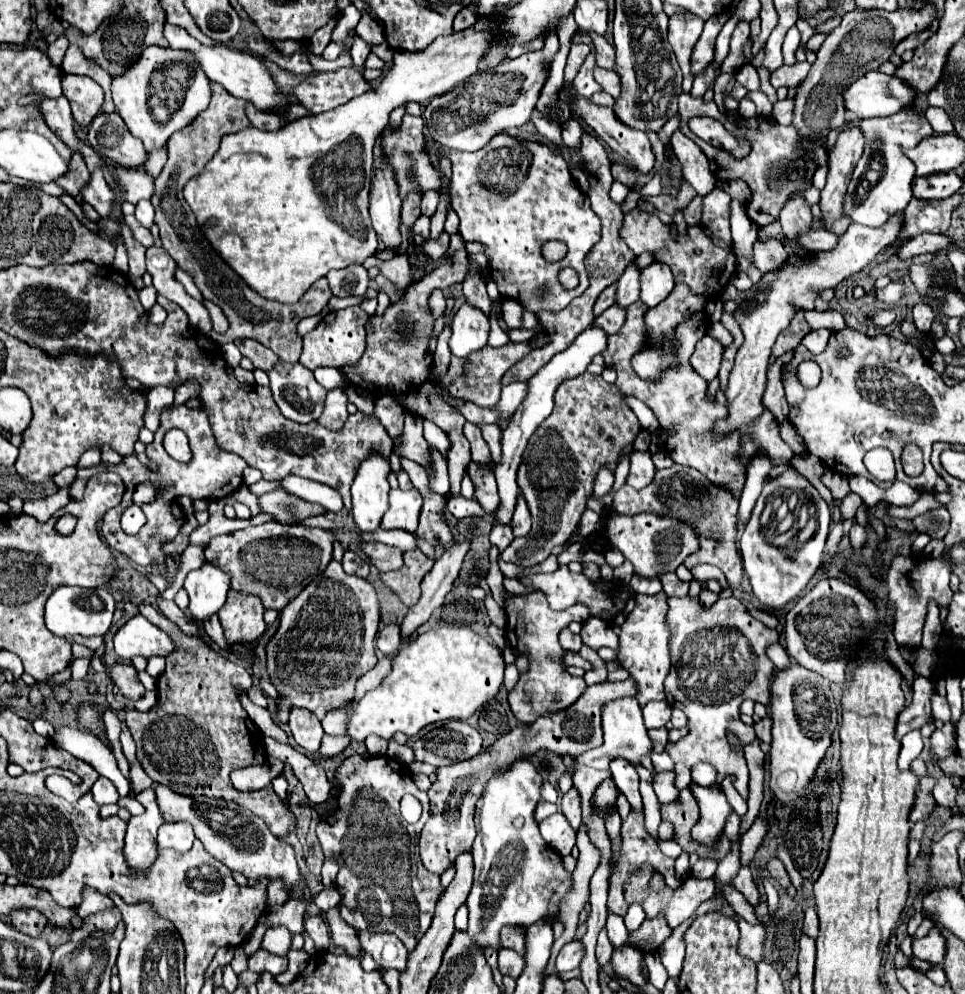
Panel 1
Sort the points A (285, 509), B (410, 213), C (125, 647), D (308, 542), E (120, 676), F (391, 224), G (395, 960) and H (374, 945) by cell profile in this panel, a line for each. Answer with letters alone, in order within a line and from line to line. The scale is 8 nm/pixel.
A
B
C
D
E
F
G H

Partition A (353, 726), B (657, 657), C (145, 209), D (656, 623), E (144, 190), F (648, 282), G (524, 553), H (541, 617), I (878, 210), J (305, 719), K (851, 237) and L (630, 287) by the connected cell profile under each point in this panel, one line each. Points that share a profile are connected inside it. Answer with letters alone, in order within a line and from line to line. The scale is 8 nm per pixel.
A
B D
C
E
F
G
H
I
J
K
L

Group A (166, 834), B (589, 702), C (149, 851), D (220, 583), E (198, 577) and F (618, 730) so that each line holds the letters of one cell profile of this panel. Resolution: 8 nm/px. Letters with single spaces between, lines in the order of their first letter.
A
B
C
D E
F

